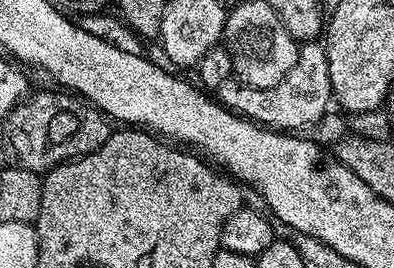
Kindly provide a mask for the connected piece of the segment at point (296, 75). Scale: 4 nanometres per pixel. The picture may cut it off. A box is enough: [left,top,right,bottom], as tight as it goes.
[216,40,332,131]

